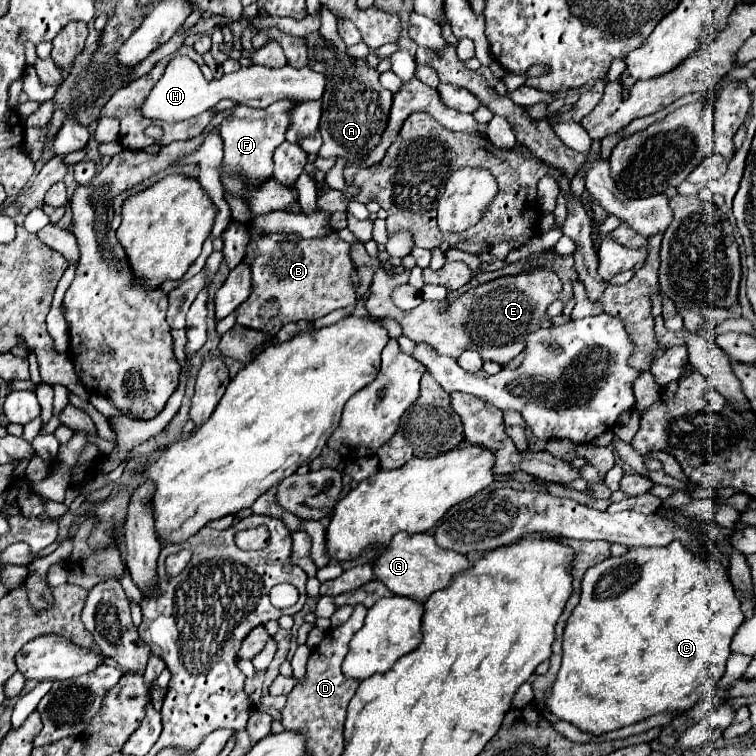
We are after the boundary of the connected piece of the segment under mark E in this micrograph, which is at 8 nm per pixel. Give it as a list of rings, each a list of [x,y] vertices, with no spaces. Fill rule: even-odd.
[[[382,268],[376,270],[372,292],[366,300],[366,308],[372,316],[394,318],[402,326],[404,336],[412,338],[414,342],[430,344],[442,356],[458,358],[466,350],[478,350],[482,360],[498,362],[500,366],[512,362],[526,348],[526,336],[530,332],[552,326],[552,318],[548,316],[546,308],[558,298],[562,290],[562,282],[554,272],[548,268],[536,268],[536,272],[504,276],[480,284],[454,300],[422,302],[422,306],[404,312],[394,306],[392,290],[407,284],[411,271],[406,269],[398,274],[398,270],[400,268],[394,268],[392,274],[384,272]]]

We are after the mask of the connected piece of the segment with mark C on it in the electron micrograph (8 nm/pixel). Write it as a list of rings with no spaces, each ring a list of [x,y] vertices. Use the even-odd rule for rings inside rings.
[[[674,540],[674,544],[668,544],[666,548],[628,548],[626,554],[622,554],[618,558],[610,556],[604,562],[598,562],[596,566],[588,568],[588,572],[582,580],[582,586],[580,586],[580,602],[572,610],[572,616],[568,618],[566,628],[564,628],[562,666],[558,670],[550,698],[546,700],[546,708],[560,720],[566,720],[566,722],[574,724],[576,728],[580,728],[582,732],[592,732],[596,736],[610,732],[610,730],[618,730],[628,724],[634,724],[634,722],[644,720],[658,712],[668,712],[668,710],[684,712],[684,710],[692,708],[698,700],[712,698],[714,686],[722,678],[722,674],[726,670],[726,660],[732,654],[732,650],[730,650],[732,638],[734,638],[736,630],[742,626],[742,622],[744,622],[744,616],[740,610],[740,600],[730,584],[728,570],[720,562],[712,560],[710,556],[702,556],[702,552],[698,552],[698,554],[690,552],[690,548],[686,548],[682,542],[676,542],[676,540]]]

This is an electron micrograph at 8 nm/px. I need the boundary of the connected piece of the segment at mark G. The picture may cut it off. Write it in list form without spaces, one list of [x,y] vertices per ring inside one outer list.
[[[398,532],[390,540],[388,546],[382,546],[378,550],[378,556],[374,558],[374,576],[384,582],[394,594],[408,596],[414,600],[426,600],[434,590],[446,588],[450,578],[456,572],[462,572],[468,568],[468,558],[440,548],[434,538],[426,532],[410,536],[408,532]]]

